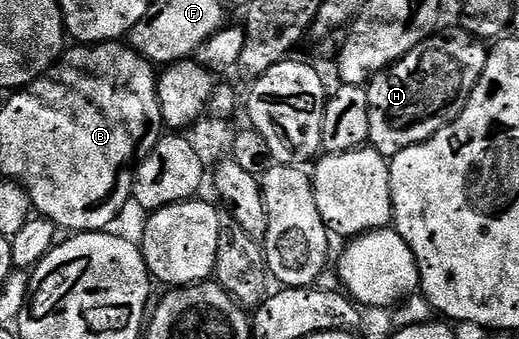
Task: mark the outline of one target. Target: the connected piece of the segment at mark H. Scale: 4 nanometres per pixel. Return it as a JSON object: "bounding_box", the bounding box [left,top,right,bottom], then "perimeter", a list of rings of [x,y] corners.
{"bounding_box":[368,27,489,150],"perimeter":[[[464,27],[447,28],[420,40],[406,56],[368,81],[372,147],[396,150],[417,144],[440,130],[448,116],[458,116],[465,109],[489,57],[487,44]]]}

